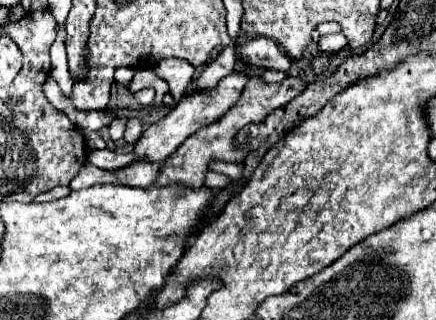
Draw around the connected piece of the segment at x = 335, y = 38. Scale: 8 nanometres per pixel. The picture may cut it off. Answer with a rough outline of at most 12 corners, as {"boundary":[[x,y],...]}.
{"boundary":[[342,33],[322,37],[320,51],[348,51]]}

